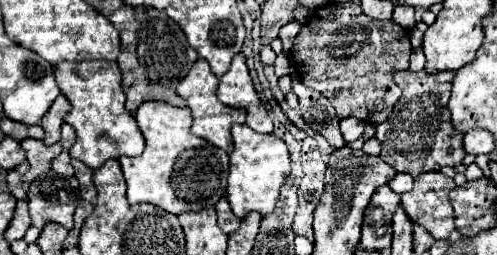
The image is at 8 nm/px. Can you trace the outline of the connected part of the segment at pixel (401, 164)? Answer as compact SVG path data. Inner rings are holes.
M426 70L394 72L394 82L402 88L402 98L396 102L390 118L376 126L376 138L382 142L380 158L398 172L408 172L418 178L424 172L438 172L444 166L458 166L464 160L464 134L456 132L450 124L448 98L452 80L454 72L450 70L436 74Z

